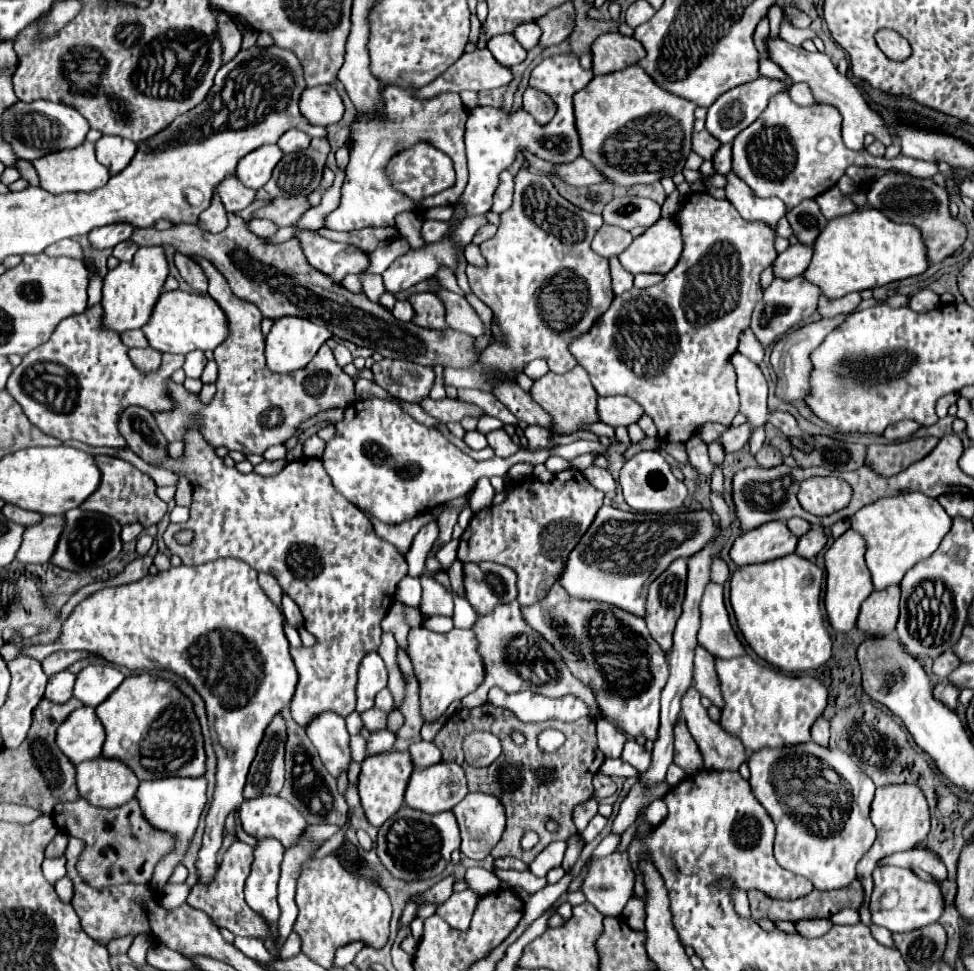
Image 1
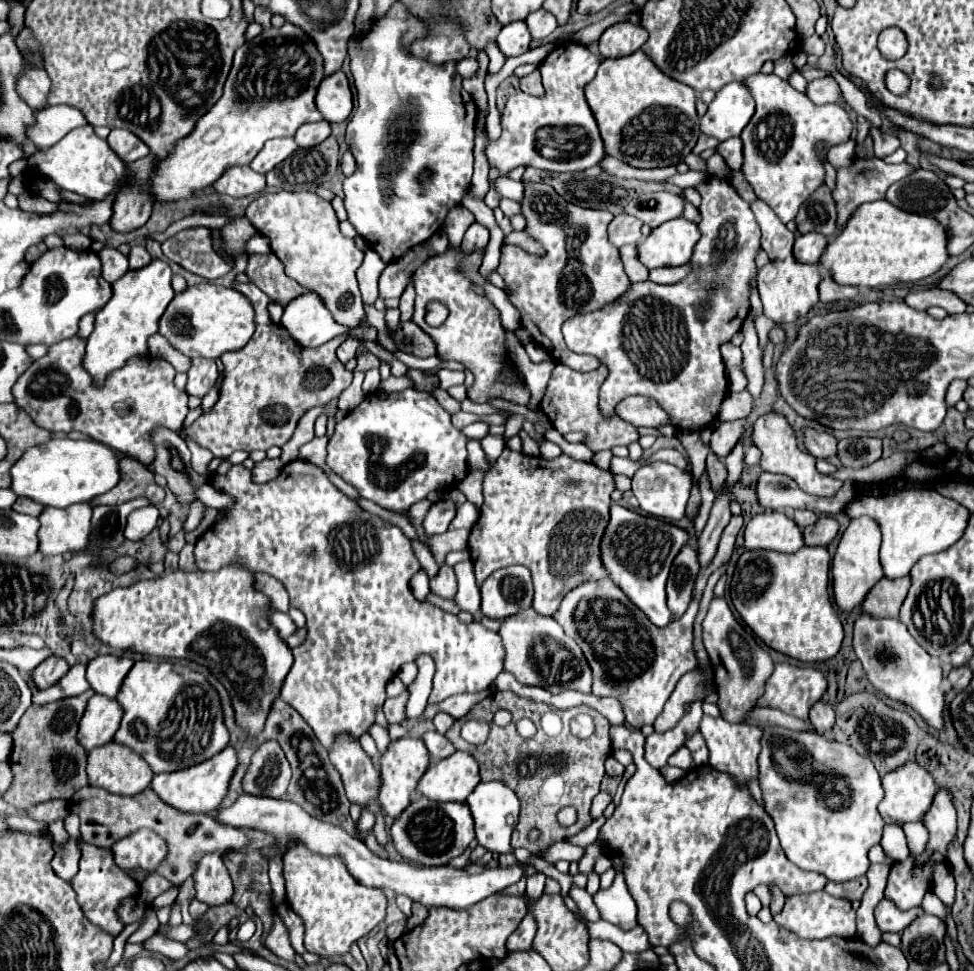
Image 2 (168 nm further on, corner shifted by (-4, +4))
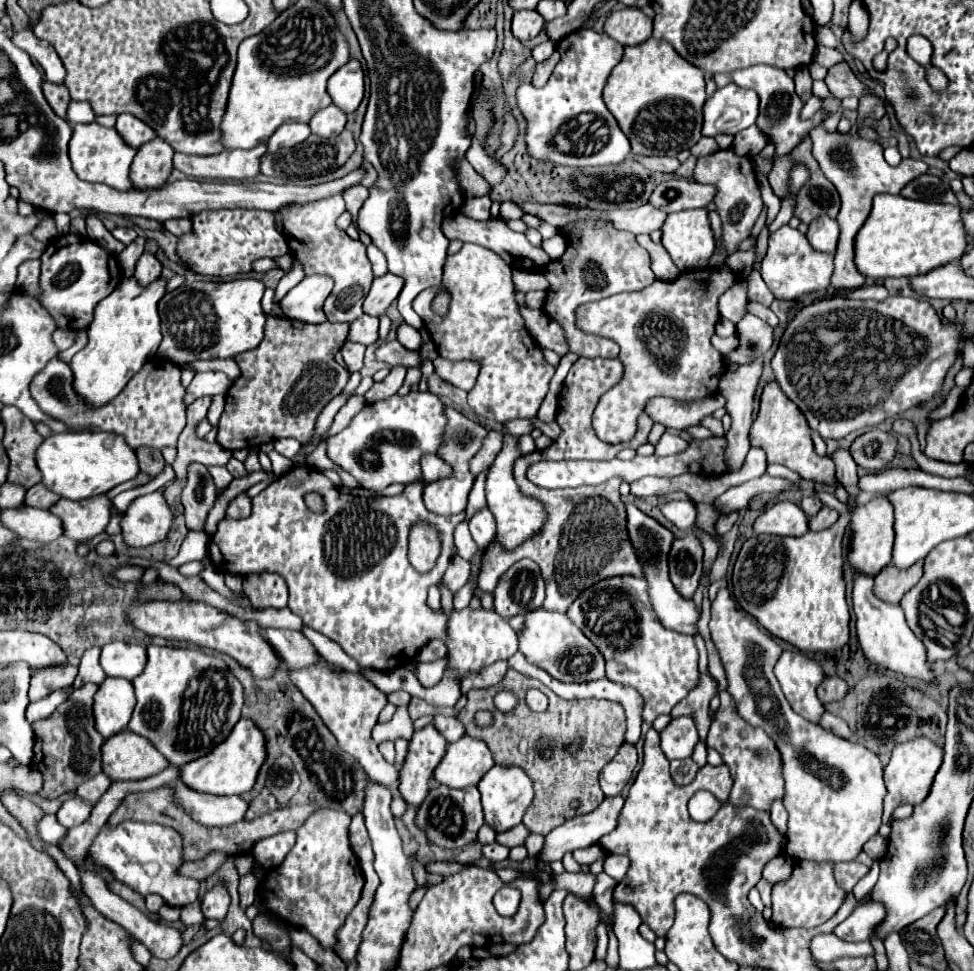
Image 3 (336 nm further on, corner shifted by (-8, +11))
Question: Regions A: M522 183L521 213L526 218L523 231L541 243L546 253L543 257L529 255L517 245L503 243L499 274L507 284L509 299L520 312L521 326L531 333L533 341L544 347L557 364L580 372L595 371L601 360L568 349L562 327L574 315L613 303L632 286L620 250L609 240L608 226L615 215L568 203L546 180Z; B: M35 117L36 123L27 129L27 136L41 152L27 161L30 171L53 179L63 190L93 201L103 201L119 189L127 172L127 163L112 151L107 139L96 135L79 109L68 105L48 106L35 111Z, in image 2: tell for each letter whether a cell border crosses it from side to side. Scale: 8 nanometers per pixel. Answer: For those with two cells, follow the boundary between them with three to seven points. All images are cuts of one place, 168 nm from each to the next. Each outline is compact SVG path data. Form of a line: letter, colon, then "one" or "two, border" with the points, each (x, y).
A: one
B: two, border (86, 124), (70, 130), (60, 140), (41, 150)

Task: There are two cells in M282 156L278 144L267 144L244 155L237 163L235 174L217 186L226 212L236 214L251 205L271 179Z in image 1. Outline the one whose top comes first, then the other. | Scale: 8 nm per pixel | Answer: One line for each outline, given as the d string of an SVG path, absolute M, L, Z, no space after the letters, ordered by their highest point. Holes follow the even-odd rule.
M267 144L251 151L238 161L235 176L248 190L260 193L271 179L273 169L282 159L283 153L278 144Z
M235 175L228 176L227 179L220 182L217 191L226 212L235 214L246 209L259 195L254 190L248 190L247 187L244 187Z

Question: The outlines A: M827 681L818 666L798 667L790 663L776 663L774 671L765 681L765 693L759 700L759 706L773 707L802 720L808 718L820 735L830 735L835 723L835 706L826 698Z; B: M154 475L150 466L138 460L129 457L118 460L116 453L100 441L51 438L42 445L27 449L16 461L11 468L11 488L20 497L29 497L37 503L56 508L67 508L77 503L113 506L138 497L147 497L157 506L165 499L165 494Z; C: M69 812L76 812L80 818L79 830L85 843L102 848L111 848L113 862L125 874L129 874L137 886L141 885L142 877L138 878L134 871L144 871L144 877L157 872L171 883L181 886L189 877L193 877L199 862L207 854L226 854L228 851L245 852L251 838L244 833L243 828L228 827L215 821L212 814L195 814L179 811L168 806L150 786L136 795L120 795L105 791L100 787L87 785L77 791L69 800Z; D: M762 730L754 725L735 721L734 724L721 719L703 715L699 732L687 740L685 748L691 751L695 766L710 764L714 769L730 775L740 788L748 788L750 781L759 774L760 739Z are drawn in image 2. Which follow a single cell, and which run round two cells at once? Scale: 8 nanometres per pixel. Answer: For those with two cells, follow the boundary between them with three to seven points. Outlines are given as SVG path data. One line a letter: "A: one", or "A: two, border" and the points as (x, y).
A: two, border (825, 697), (821, 697), (808, 710), (809, 717)
B: two, border (119, 460), (119, 480), (109, 490), (98, 494), (91, 503)
C: two, border (111, 847), (135, 830), (151, 828), (164, 839), (167, 847), (157, 871)
D: two, border (700, 732), (708, 750), (709, 763)

